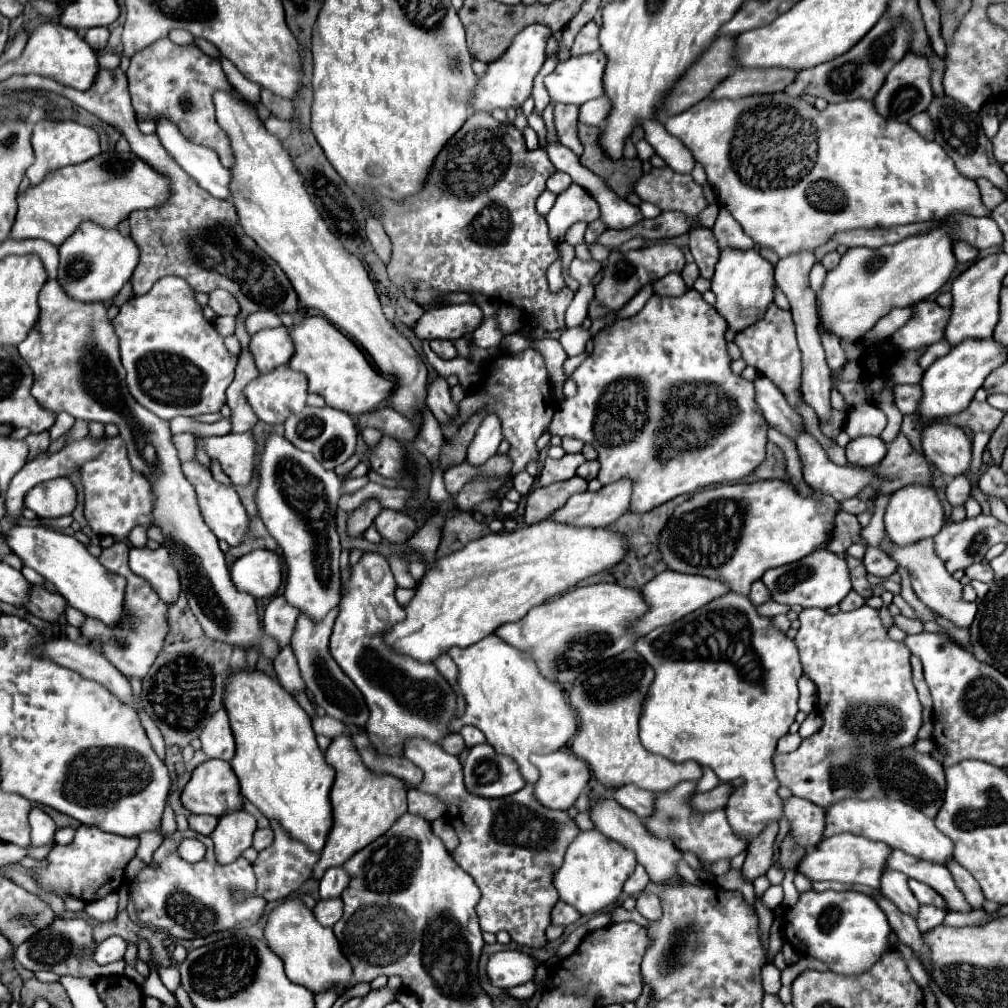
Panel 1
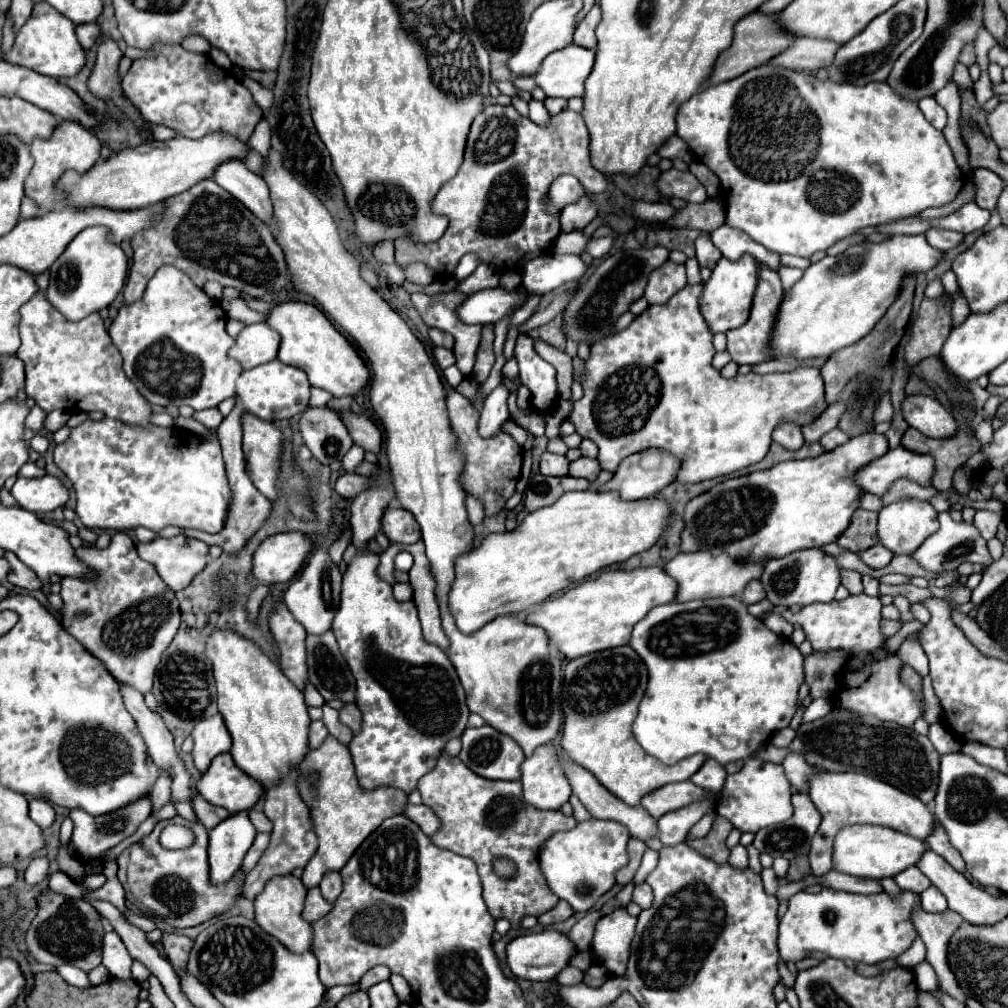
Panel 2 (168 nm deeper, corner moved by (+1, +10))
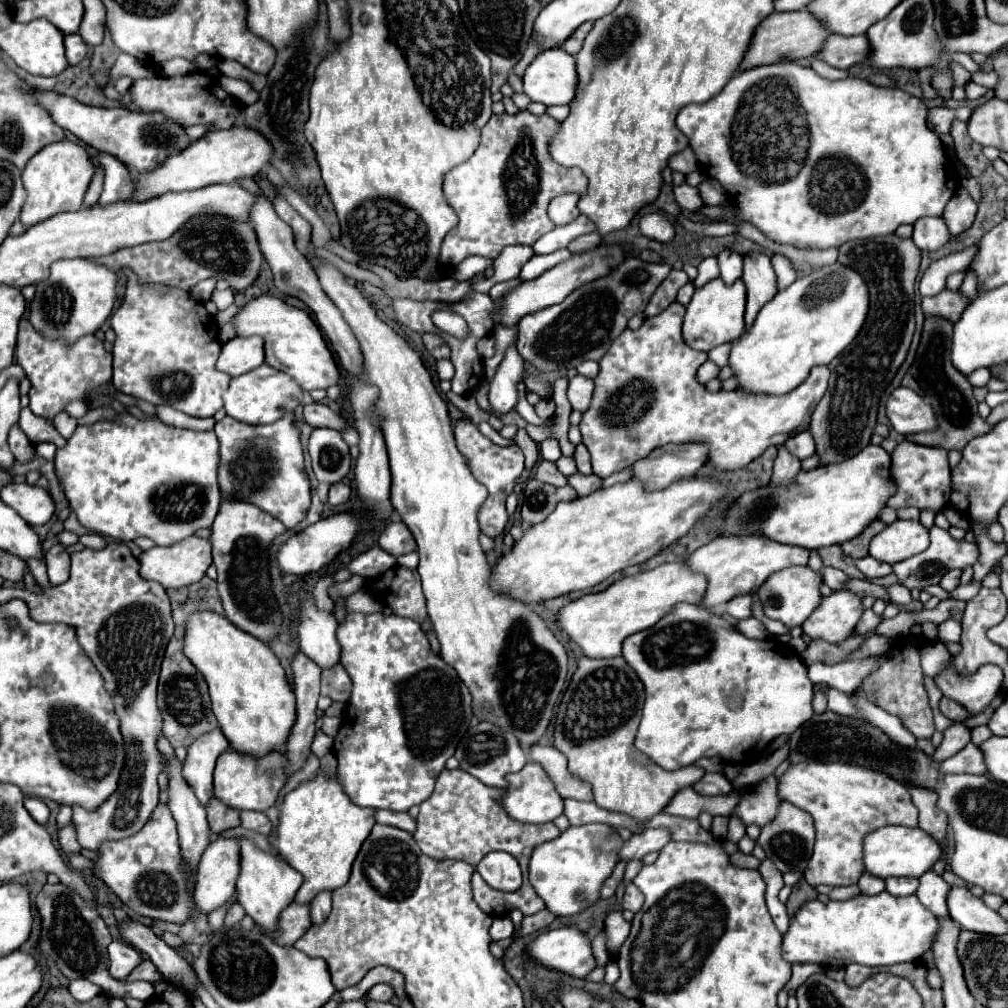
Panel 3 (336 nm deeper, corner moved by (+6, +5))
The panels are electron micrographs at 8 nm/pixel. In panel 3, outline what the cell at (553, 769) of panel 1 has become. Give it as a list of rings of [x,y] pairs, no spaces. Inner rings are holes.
[[[529,761],[519,773],[507,775],[507,789],[503,791],[499,803],[507,811],[507,815],[519,823],[549,823],[563,813],[563,799],[559,797],[555,785],[549,775],[543,771],[539,763]]]

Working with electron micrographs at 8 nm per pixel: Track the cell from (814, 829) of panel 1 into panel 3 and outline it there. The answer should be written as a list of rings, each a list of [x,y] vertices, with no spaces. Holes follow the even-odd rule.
[[[781,801],[777,807],[777,815],[773,821],[769,821],[761,835],[759,835],[759,845],[767,853],[767,857],[775,863],[775,867],[783,873],[789,871],[805,871],[807,861],[811,859],[813,853],[813,841],[815,841],[815,829],[813,829],[813,819],[809,813],[803,809],[789,805],[787,801]]]

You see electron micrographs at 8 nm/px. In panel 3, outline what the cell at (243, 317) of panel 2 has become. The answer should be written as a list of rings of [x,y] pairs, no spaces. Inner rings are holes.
[[[215,289],[213,295],[211,295],[211,301],[217,305],[219,311],[227,309],[227,307],[233,303],[233,289],[223,289],[223,291]]]

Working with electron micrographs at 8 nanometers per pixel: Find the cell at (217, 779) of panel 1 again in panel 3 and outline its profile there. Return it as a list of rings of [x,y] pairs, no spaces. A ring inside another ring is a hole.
[[[229,747],[219,755],[217,767],[215,767],[215,797],[219,797],[225,805],[235,809],[253,809],[253,811],[267,811],[277,803],[277,797],[281,789],[287,783],[287,773],[283,771],[287,767],[285,753],[271,751],[259,759],[251,755],[243,755]]]

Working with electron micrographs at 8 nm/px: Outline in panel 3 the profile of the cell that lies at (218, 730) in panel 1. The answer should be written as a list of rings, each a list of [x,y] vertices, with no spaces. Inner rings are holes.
[[[213,729],[199,737],[187,753],[183,763],[183,779],[195,791],[201,805],[207,805],[213,797],[213,769],[217,757],[229,747],[227,737],[221,729]]]

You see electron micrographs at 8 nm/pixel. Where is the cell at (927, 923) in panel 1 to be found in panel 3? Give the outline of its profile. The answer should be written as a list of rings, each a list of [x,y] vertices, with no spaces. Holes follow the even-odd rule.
[[[927,871],[919,877],[919,889],[917,889],[917,899],[937,917],[947,917],[947,893],[949,885],[943,881],[941,875],[935,871]]]

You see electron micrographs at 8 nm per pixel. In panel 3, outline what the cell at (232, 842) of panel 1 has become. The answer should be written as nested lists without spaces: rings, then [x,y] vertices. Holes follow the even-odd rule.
[[[237,839],[213,841],[201,857],[193,901],[199,913],[211,911],[233,901],[235,881],[239,875]]]

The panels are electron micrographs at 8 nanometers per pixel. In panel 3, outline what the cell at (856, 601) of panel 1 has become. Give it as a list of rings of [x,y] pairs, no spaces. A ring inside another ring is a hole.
[[[825,567],[825,569],[821,571],[821,579],[823,579],[823,583],[829,585],[831,589],[837,589],[837,591],[839,591],[839,587],[841,587],[849,577],[847,577],[843,571],[839,571],[839,569]]]

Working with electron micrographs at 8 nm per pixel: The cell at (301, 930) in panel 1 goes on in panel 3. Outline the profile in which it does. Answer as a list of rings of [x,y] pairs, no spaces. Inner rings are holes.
[[[239,837],[239,855],[241,855],[241,871],[237,877],[237,899],[257,925],[265,929],[267,927],[275,929],[279,913],[293,901],[297,889],[301,887],[303,877],[275,853],[261,851],[247,837]]]

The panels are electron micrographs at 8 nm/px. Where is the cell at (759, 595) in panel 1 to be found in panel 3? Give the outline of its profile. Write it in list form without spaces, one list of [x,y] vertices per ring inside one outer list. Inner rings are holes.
[[[751,595],[733,597],[727,603],[727,613],[731,617],[735,617],[735,619],[747,619],[747,617],[751,617],[751,603],[753,603],[753,597]]]

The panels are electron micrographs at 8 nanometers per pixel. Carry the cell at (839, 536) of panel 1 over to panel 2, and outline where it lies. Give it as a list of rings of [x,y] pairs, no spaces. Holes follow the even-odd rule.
[[[858,508],[852,514],[850,526],[838,536],[836,544],[840,544],[842,548],[850,550],[850,552],[860,552],[864,548],[870,548],[874,544],[878,544],[878,512],[868,512]]]

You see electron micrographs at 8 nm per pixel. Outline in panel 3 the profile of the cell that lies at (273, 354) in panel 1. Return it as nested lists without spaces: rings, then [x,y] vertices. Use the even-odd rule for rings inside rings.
[[[235,337],[223,345],[215,367],[231,377],[239,377],[241,373],[259,367],[263,361],[265,351],[261,337]]]

